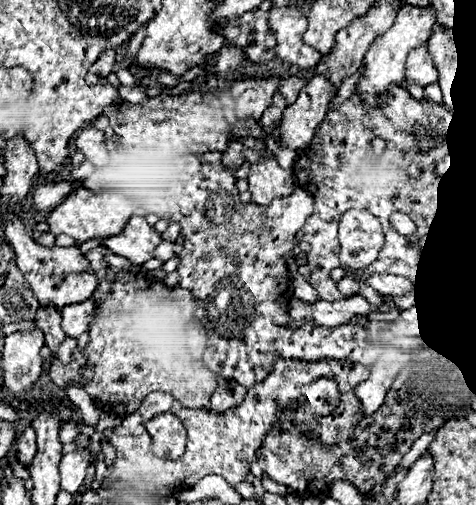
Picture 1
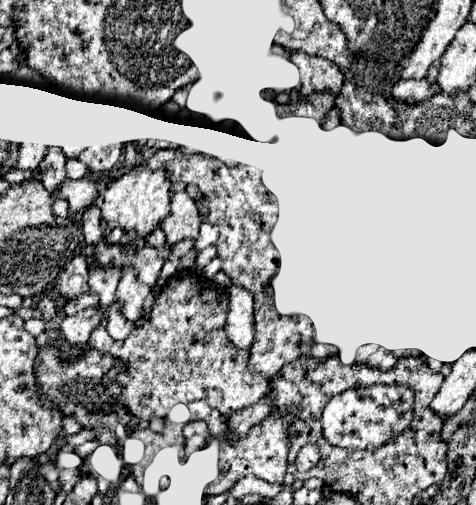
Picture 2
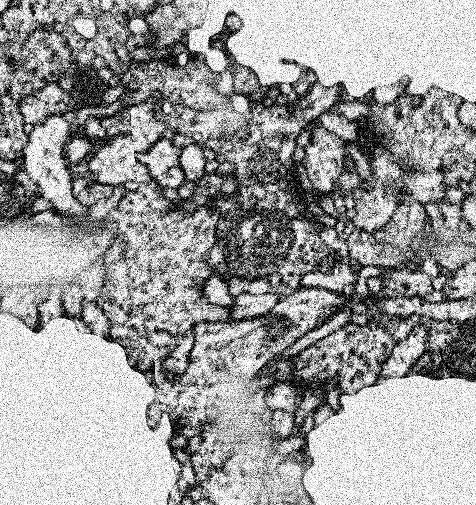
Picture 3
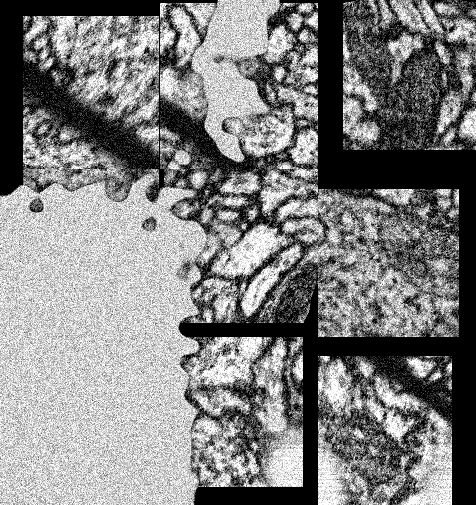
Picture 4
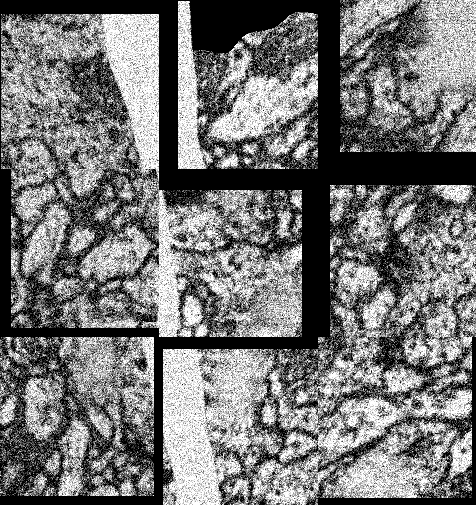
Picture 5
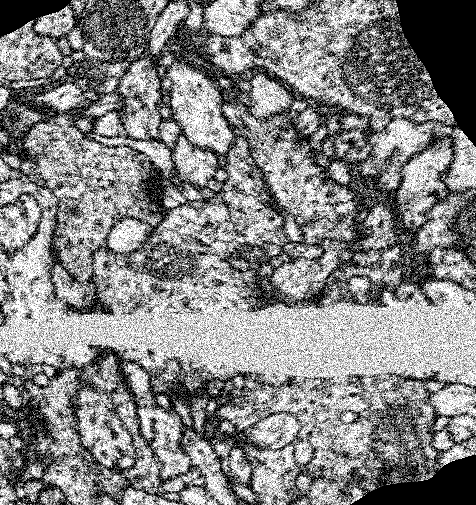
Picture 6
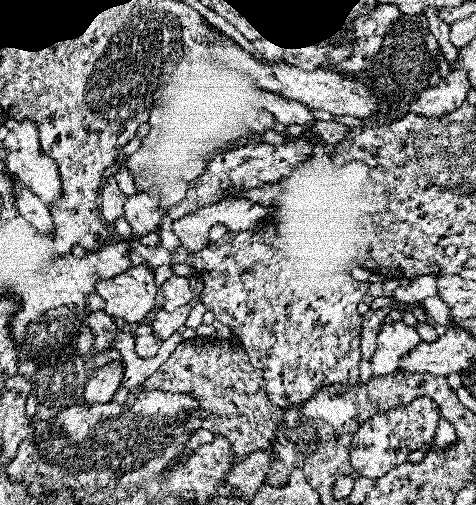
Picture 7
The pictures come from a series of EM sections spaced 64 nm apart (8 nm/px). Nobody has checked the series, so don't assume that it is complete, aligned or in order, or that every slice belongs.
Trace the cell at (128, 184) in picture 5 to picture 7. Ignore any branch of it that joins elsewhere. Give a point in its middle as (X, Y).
(112, 200)

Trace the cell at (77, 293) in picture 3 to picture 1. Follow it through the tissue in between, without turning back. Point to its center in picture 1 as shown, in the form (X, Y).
(50, 320)

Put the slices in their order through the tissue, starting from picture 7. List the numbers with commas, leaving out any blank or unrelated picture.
7, 4, 2, 6, 1, 5, 3

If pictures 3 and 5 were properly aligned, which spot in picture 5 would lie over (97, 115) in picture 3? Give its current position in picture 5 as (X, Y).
(96, 207)

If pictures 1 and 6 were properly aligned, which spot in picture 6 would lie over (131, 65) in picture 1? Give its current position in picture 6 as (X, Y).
(347, 132)

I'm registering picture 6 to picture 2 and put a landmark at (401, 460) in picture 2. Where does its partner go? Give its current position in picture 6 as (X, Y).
(78, 470)

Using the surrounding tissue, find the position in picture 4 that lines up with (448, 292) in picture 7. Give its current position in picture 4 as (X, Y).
(263, 186)

